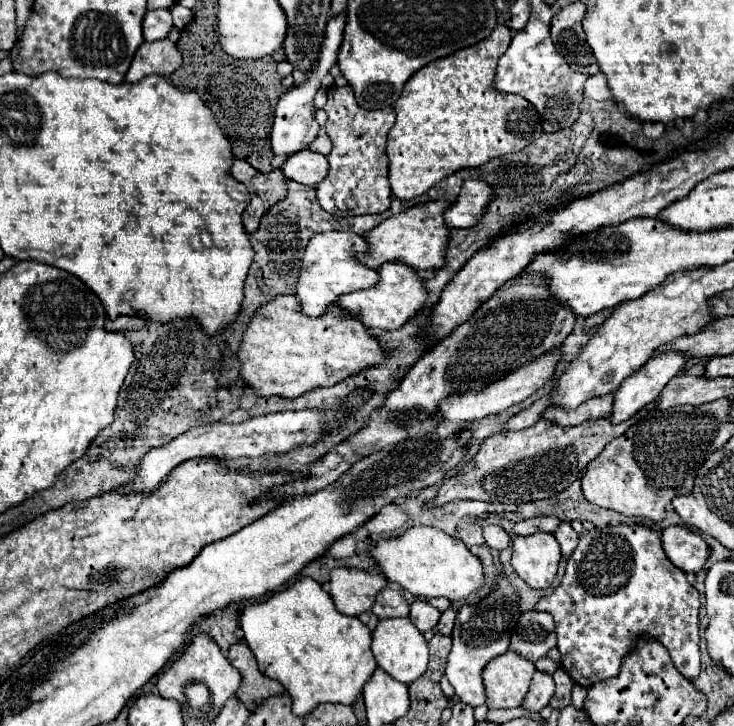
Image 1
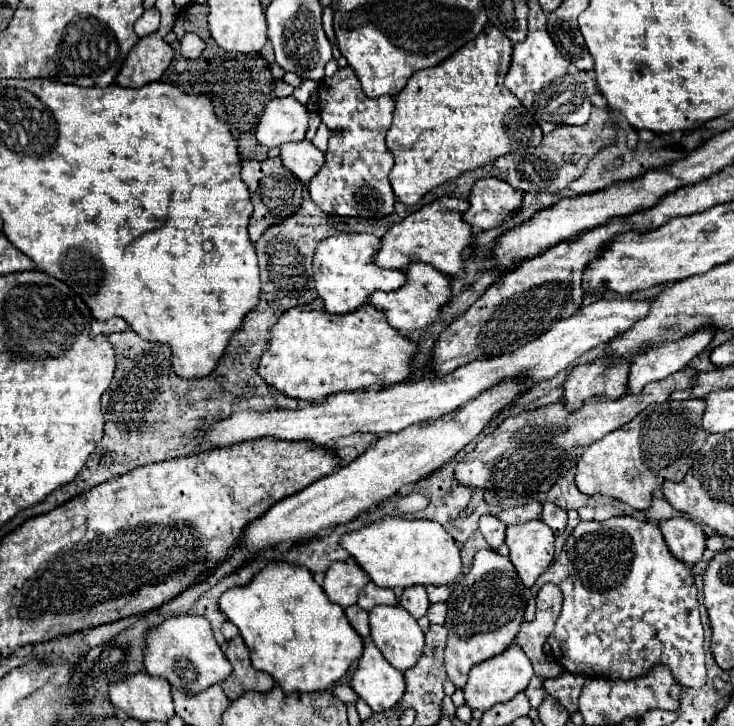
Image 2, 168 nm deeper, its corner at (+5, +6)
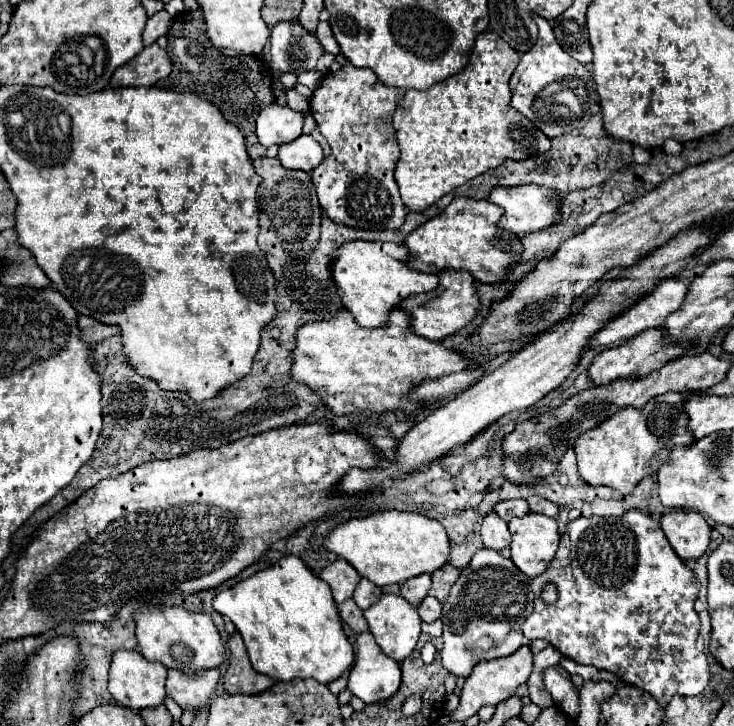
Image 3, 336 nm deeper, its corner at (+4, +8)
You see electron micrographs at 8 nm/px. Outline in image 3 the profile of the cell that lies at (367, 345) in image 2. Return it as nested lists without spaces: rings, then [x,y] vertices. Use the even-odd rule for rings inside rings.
[[[337,310],[335,316],[321,322],[307,322],[297,328],[295,348],[291,354],[291,380],[297,380],[311,388],[321,400],[325,400],[325,406],[335,416],[351,416],[351,414],[363,414],[371,410],[373,414],[395,410],[395,408],[407,408],[407,392],[411,386],[419,384],[419,380],[425,378],[439,378],[451,372],[463,370],[467,364],[465,360],[449,350],[443,348],[441,342],[431,342],[423,336],[417,336],[409,326],[409,316],[401,310],[391,310],[387,326],[379,328],[363,328],[351,320],[351,314],[347,310]]]

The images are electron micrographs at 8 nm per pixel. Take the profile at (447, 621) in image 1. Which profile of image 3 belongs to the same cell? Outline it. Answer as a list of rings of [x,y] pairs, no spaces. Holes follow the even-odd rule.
[[[427,596],[427,598],[417,606],[417,610],[419,610],[419,616],[421,616],[423,622],[435,622],[435,620],[439,620],[439,616],[441,616],[441,602],[435,600],[433,596]]]

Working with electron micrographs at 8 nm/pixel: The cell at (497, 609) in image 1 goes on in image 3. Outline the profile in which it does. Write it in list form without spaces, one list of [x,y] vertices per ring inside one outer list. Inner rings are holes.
[[[481,548],[471,558],[451,588],[441,614],[445,642],[441,660],[451,674],[467,678],[475,664],[509,656],[523,646],[521,624],[533,608],[533,590],[529,582],[531,580],[497,550]]]

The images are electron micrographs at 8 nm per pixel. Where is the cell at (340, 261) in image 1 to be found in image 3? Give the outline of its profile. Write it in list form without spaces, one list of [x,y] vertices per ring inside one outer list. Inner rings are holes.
[[[347,240],[337,248],[337,256],[331,266],[337,296],[345,310],[361,326],[383,326],[387,324],[387,312],[409,294],[429,292],[437,286],[435,274],[415,272],[407,266],[407,248],[395,242],[369,242],[369,240]]]

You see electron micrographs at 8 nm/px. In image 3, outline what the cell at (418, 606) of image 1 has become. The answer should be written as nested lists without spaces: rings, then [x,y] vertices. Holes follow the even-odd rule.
[[[429,574],[415,576],[413,580],[407,580],[407,582],[401,584],[401,596],[403,596],[409,604],[419,606],[419,602],[423,602],[423,598],[427,596],[429,586],[431,586],[431,576],[429,576]]]

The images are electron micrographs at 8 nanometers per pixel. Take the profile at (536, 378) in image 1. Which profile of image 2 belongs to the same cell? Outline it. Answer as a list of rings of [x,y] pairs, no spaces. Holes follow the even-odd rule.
[[[612,298],[596,300],[590,306],[578,308],[570,318],[554,322],[554,326],[538,336],[534,342],[518,348],[516,352],[502,354],[498,358],[484,358],[470,362],[450,372],[448,376],[424,376],[414,382],[396,384],[380,390],[362,390],[362,392],[342,392],[330,396],[324,404],[308,404],[298,410],[270,410],[270,412],[238,412],[222,422],[216,422],[212,428],[204,430],[204,448],[232,446],[256,438],[282,438],[282,440],[310,440],[316,446],[330,446],[336,438],[372,432],[372,434],[390,434],[400,432],[412,424],[440,418],[454,412],[464,402],[476,398],[480,392],[492,388],[504,378],[524,378],[528,386],[534,386],[542,380],[556,376],[578,356],[586,354],[596,346],[608,344],[614,336],[624,334],[636,320],[646,318],[650,310],[650,300],[630,300],[630,298]]]

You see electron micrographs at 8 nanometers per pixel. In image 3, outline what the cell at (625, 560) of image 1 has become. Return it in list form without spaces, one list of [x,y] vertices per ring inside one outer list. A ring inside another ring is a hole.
[[[629,510],[627,514],[623,514],[621,518],[597,518],[597,516],[591,516],[591,518],[577,518],[577,520],[571,520],[567,522],[567,532],[563,534],[563,540],[567,538],[567,546],[561,546],[557,550],[557,556],[551,560],[549,568],[531,580],[531,588],[535,592],[535,608],[533,608],[533,614],[529,614],[521,626],[525,638],[533,640],[533,638],[543,638],[547,640],[551,646],[555,646],[563,656],[575,660],[577,664],[591,664],[591,666],[597,666],[597,668],[603,668],[603,670],[611,670],[615,672],[623,682],[627,684],[633,684],[637,688],[643,688],[645,692],[649,692],[661,706],[667,706],[669,700],[675,696],[675,694],[681,694],[681,696],[697,696],[705,690],[705,686],[709,684],[709,664],[707,664],[707,656],[697,650],[695,642],[697,642],[697,636],[699,636],[699,616],[697,612],[693,610],[693,602],[697,598],[697,592],[699,592],[699,584],[697,584],[697,578],[695,574],[685,566],[685,562],[673,552],[671,544],[667,542],[661,526],[651,520],[649,516],[641,514],[639,510]],[[547,582],[553,582],[557,584],[559,588],[559,598],[553,606],[545,606],[543,600],[541,600],[541,590]]]

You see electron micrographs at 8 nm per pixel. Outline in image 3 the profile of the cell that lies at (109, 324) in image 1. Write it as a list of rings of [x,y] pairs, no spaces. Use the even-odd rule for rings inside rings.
[[[79,316],[79,328],[81,328],[81,338],[83,342],[87,342],[89,346],[95,346],[99,342],[103,342],[109,336],[119,334],[119,328],[113,324],[101,324],[89,316]]]

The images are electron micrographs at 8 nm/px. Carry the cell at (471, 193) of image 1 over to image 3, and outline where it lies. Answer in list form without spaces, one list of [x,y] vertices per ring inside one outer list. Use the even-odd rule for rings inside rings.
[[[525,184],[525,186],[515,186],[515,188],[505,188],[505,186],[495,186],[489,196],[489,202],[501,206],[505,210],[503,218],[499,220],[499,228],[515,234],[531,234],[541,230],[543,226],[549,226],[559,220],[559,198],[555,192],[549,188],[537,186],[537,184]]]

